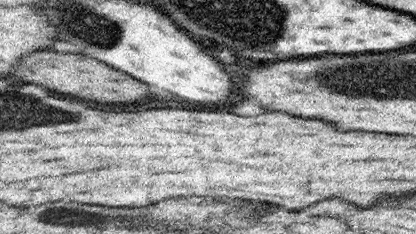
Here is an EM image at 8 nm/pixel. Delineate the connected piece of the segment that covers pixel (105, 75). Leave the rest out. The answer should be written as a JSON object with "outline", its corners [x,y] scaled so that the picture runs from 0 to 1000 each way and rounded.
{"outline":[[[82,218],[77,235],[63,235],[53,269],[38,295],[38,321],[63,346],[101,368],[106,380],[130,380],[159,406],[183,406],[202,423],[226,423],[240,440],[317,440],[332,423],[356,415],[351,355],[279,303],[260,286],[255,269],[240,269],[207,235],[178,235],[178,226],[125,226],[125,218]]]}

